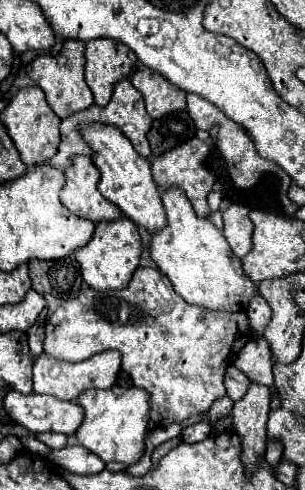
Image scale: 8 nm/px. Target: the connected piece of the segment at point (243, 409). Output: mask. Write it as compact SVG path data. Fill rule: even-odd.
M252 383L248 393L234 403L232 427L242 437L242 457L246 469L252 471L266 451L266 421L270 413L272 393L264 385Z

